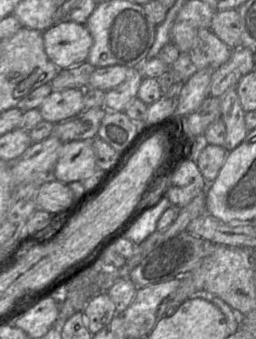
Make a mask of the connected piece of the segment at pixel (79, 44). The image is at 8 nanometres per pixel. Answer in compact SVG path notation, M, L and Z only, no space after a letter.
M65 19L43 32L43 42L49 60L64 70L86 62L93 38L86 24Z

